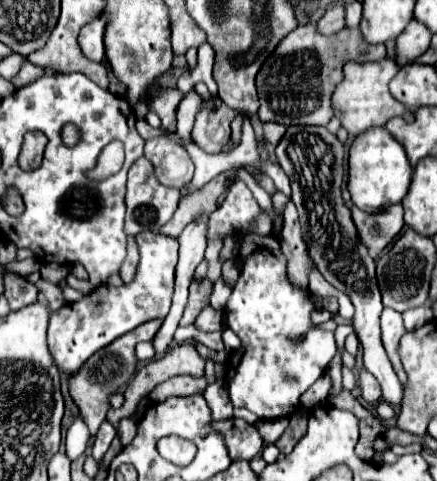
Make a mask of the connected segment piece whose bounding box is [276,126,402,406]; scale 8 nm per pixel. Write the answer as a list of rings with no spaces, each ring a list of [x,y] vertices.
[[[290,126],[276,146],[276,158],[292,186],[292,202],[300,212],[302,236],[308,244],[308,252],[320,270],[320,274],[340,292],[348,294],[356,312],[352,318],[354,332],[362,346],[364,368],[380,382],[386,402],[400,404],[402,384],[388,360],[388,354],[380,340],[380,312],[382,300],[376,284],[376,264],[368,256],[366,246],[358,240],[350,210],[344,206],[340,186],[348,176],[348,156],[342,142],[322,126]]]

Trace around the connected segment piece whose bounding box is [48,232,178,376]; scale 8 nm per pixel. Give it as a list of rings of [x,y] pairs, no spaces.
[[[140,232],[136,236],[140,262],[132,282],[114,287],[107,284],[98,286],[88,296],[78,302],[66,304],[60,310],[50,314],[48,326],[48,346],[56,366],[66,374],[78,372],[82,362],[92,356],[96,350],[108,346],[116,338],[126,332],[138,328],[150,320],[164,320],[174,292],[174,268],[178,260],[178,240],[156,234],[156,232]]]

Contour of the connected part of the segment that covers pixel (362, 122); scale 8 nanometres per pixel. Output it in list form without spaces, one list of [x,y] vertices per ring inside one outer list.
[[[392,58],[380,62],[366,62],[366,64],[348,62],[344,66],[344,78],[332,94],[332,108],[350,136],[358,136],[372,126],[384,126],[390,118],[402,116],[406,112],[406,106],[394,100],[388,90],[388,84],[396,76],[396,72],[398,66],[394,64]]]

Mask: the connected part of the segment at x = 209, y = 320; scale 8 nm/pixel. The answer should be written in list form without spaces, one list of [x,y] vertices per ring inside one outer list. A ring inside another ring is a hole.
[[[206,306],[200,316],[196,318],[196,328],[202,332],[214,332],[214,330],[222,330],[224,326],[224,316],[220,316],[216,310],[212,310],[210,306]]]

